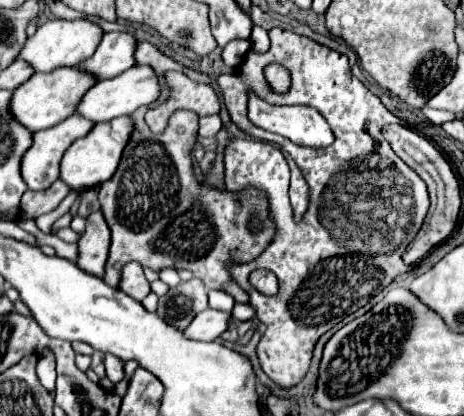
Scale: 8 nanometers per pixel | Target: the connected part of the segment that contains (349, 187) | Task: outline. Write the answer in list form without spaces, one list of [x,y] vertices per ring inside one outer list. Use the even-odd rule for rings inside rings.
[[[274,27],[269,30],[269,36],[271,48],[265,54],[249,51],[241,76],[222,74],[217,82],[231,120],[243,132],[259,134],[257,140],[229,142],[225,150],[225,188],[231,192],[247,186],[265,190],[271,198],[273,218],[279,226],[279,234],[257,260],[249,264],[233,264],[229,272],[249,292],[257,318],[267,326],[257,344],[263,372],[279,386],[289,388],[307,374],[313,348],[327,330],[365,306],[399,274],[409,272],[409,266],[403,264],[401,256],[425,220],[429,194],[425,182],[391,150],[381,134],[385,124],[395,124],[399,118],[395,118],[381,100],[351,74],[345,54],[283,28]],[[269,62],[279,62],[291,72],[293,84],[285,96],[271,92],[263,78],[263,68]],[[251,86],[265,102],[317,108],[331,124],[335,142],[327,148],[295,146],[291,140],[251,124],[247,118],[247,90]],[[259,140],[267,140],[269,144]],[[281,144],[299,166],[311,190],[311,204],[303,218],[295,222],[295,230],[291,230],[289,168],[279,150]],[[257,268],[277,276],[279,296],[265,296],[251,286],[249,274]]]

